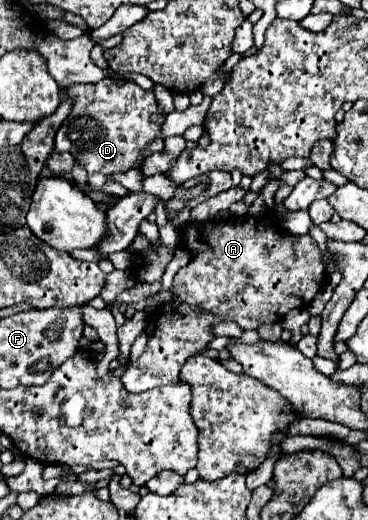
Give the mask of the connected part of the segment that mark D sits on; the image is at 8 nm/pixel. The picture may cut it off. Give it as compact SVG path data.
M100 80L94 84L72 84L66 88L66 94L74 100L70 116L64 120L60 130L56 132L56 152L70 152L82 168L86 168L88 174L118 174L118 172L128 172L130 168L140 168L144 164L142 150L154 142L160 132L166 114L160 110L154 92L142 90L136 82L132 80Z

